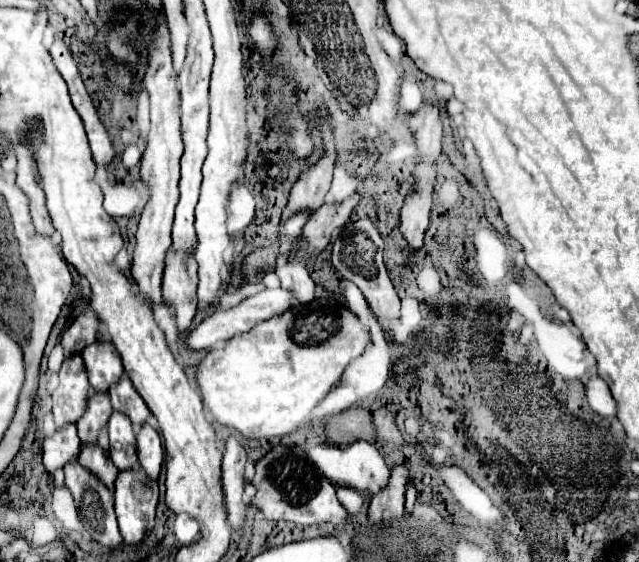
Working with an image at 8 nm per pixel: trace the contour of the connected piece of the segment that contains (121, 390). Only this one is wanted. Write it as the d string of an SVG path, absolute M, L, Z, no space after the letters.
M122 378L114 388L110 388L108 394L110 394L110 402L114 410L128 416L134 430L140 430L152 416L146 402L142 400L142 396L136 392L134 384L128 378Z

